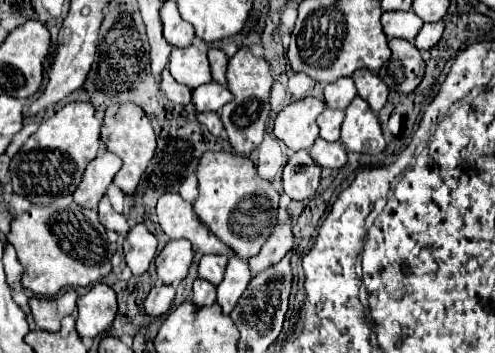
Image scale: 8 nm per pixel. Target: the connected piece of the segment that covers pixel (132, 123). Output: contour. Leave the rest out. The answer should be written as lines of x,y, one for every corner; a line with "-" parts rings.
125,103
125,105
113,105
107,109
105,113
105,121
103,121
103,129
101,129
101,141
105,143
105,147
119,155
123,161
123,167
119,169
119,173
115,175
113,183
125,193
125,195
133,195
141,175
145,173
153,153
155,153
155,133
151,127
151,121
147,119
147,115
143,113
141,107
133,105
133,103

